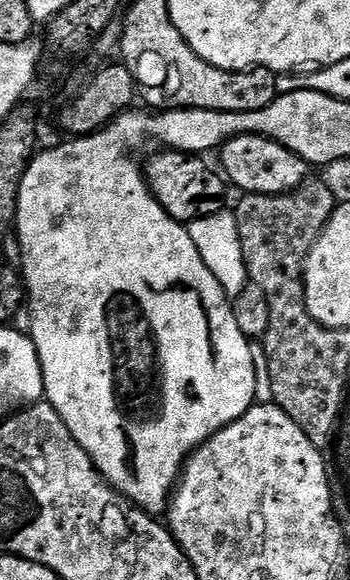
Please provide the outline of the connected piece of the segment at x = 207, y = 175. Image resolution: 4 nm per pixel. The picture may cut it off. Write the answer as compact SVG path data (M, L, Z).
M162 150L159 156L152 157L144 164L146 182L160 206L171 218L184 225L189 225L191 220L208 218L221 212L225 205L222 203L226 200L227 181L217 171L214 173L202 160L205 159L194 154Z

